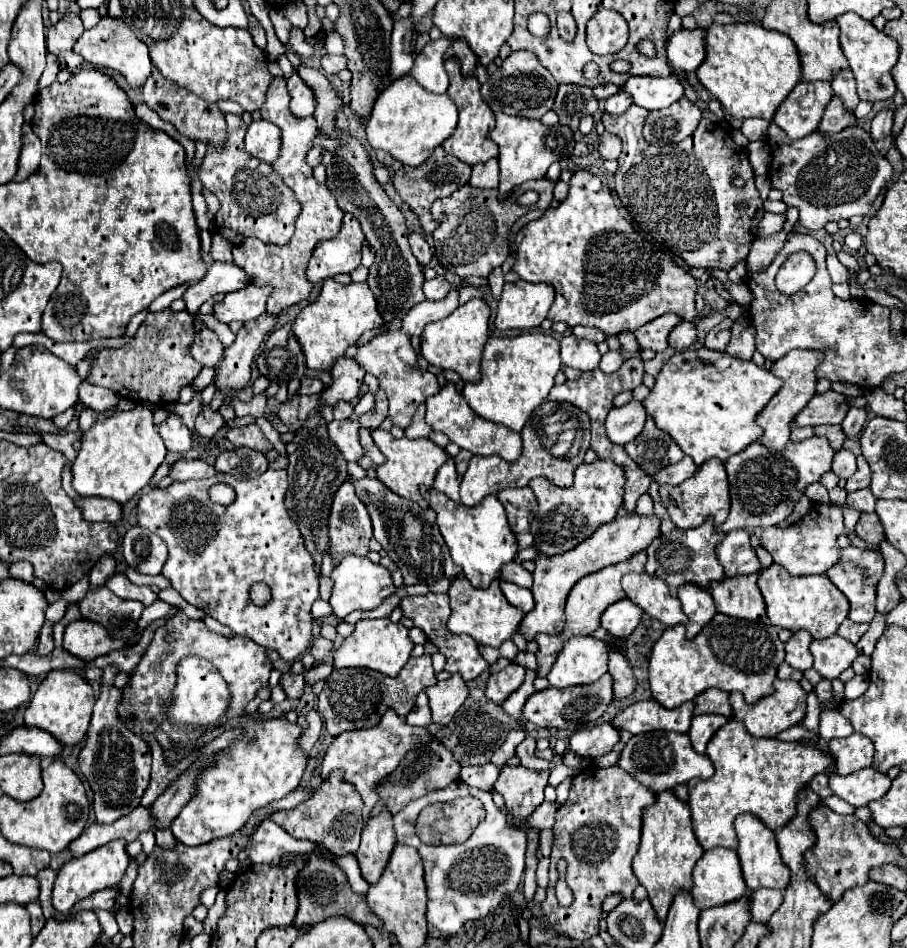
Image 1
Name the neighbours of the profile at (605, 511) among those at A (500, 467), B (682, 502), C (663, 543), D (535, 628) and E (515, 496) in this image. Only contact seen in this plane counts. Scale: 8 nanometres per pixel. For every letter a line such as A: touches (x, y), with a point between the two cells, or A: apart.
A: touches (554, 483)
B: apart
C: apart
D: touches (578, 543)
E: touches (534, 514)

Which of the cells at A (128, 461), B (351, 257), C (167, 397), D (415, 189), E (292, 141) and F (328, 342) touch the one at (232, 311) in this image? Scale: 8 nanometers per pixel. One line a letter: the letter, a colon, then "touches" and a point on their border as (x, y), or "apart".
A: apart
B: apart
C: apart
D: apart
E: touches (261, 286)
F: apart

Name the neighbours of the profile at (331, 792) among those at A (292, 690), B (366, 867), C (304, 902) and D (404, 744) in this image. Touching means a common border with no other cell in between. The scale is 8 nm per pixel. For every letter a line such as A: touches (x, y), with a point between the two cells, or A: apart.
A: apart
B: touches (360, 837)
C: touches (325, 847)
D: touches (353, 785)

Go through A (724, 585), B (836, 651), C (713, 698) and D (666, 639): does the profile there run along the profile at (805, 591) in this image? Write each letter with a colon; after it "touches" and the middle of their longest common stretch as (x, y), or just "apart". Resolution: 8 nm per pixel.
A: touches (762, 596)
B: touches (824, 637)
C: apart
D: touches (772, 625)

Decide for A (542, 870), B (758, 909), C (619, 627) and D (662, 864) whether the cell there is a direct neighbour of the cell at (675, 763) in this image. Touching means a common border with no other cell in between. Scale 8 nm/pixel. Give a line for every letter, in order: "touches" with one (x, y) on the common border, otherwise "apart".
A: apart
B: apart
C: apart
D: touches (664, 791)

